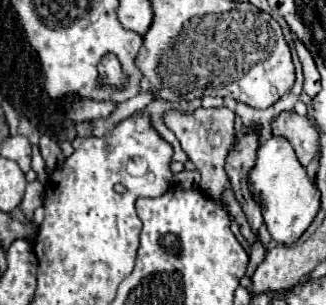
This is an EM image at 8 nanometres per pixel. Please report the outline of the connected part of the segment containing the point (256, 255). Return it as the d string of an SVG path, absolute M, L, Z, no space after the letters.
M261 244L251 246L251 254L249 254L249 266L247 266L247 276L249 276L249 278L253 276L253 272L257 270L257 266L263 262L263 258L265 258L265 248L263 248Z

